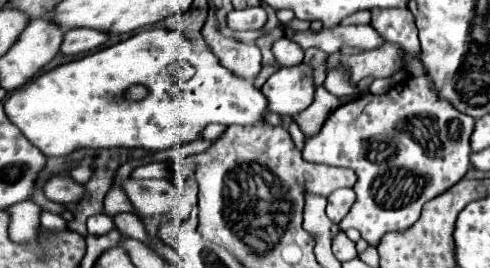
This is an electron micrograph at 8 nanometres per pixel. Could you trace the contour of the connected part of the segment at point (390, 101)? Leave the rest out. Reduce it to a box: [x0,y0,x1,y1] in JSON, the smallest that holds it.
[303,75,473,245]

